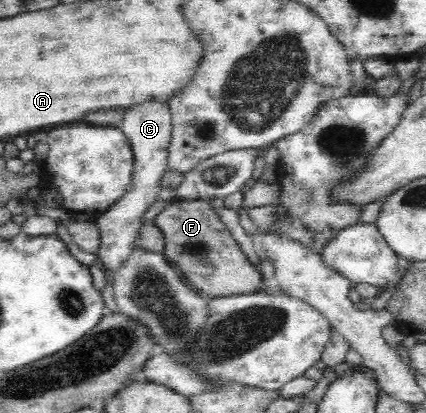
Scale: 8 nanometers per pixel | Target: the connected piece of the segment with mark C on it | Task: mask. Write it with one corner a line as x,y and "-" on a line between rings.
161,99
161,101
145,101
145,103
139,103
139,105
133,103
133,105
129,105
131,109
125,109
123,121
119,126
130,141
134,155
134,170
132,186
129,188
129,191
106,212
96,215
96,227
98,227
101,239
101,246
99,253
96,254
96,261
103,265
102,268
108,272
109,276
115,273
120,265
123,264
123,261
126,261
126,258
134,251
136,246
135,235
137,235
139,227
142,225
141,213
145,213
149,205
156,201
159,179
161,179
163,171
168,168
168,149
172,138
172,117
168,103
169,101
164,99

